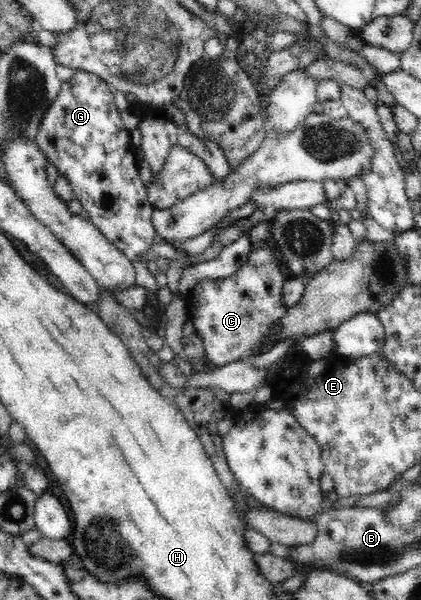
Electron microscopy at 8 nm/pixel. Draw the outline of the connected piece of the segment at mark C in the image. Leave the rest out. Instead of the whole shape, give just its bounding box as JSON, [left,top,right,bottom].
[186,240,289,367]

